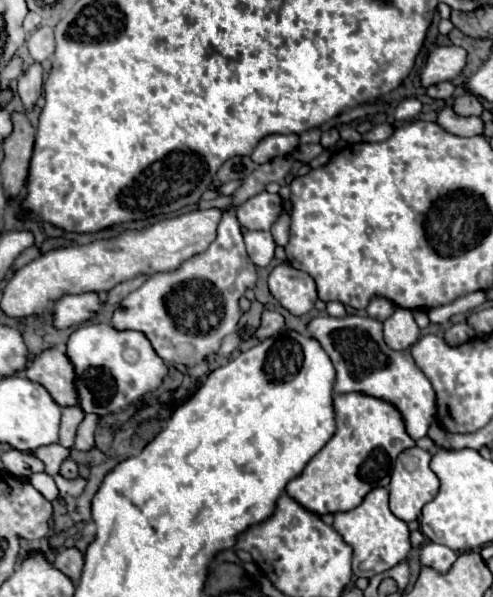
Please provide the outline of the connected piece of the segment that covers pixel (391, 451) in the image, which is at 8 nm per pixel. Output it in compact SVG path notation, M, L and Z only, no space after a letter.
M350 392L334 396L336 432L326 446L306 464L300 476L288 482L286 492L316 514L352 510L376 486L388 486L398 454L416 442L408 436L398 408L386 400Z

